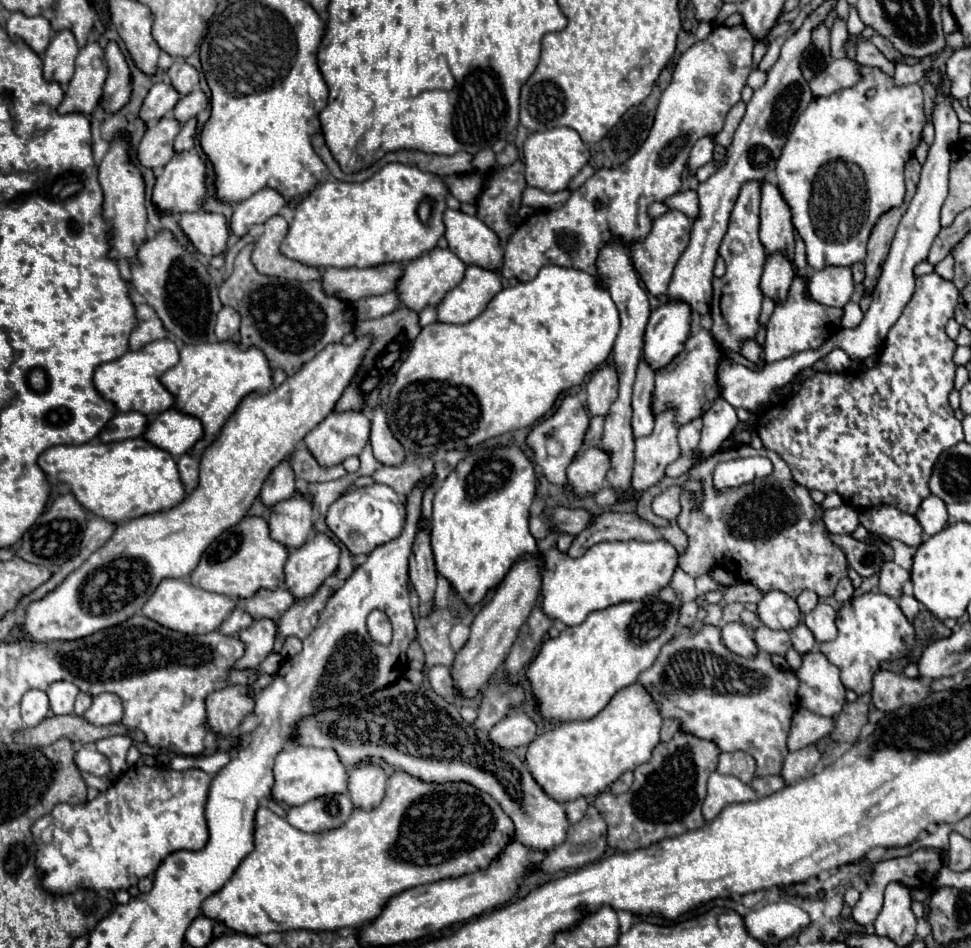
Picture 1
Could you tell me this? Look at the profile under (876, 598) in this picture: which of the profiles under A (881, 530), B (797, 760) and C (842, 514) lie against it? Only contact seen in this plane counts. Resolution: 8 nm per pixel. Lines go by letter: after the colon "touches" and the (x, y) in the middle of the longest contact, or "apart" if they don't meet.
A: apart
B: apart
C: apart

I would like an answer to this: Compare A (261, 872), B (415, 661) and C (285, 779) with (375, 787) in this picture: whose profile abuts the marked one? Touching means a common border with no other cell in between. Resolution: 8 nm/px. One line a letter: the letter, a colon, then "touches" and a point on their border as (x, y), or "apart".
A: touches (381, 800)
B: apart
C: touches (347, 780)

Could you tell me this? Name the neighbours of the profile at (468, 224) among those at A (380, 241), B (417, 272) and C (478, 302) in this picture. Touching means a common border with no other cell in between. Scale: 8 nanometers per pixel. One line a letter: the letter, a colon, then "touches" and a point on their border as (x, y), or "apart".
A: touches (443, 222)
B: touches (457, 256)
C: touches (483, 266)

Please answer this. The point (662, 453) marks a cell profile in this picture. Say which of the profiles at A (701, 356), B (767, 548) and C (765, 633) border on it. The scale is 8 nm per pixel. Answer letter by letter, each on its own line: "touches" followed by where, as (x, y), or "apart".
A: touches (673, 416)
B: touches (650, 487)
C: apart

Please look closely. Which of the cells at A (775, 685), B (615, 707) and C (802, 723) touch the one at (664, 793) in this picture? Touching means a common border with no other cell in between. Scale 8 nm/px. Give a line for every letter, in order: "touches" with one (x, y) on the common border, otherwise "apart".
A: touches (704, 738)
B: touches (649, 758)
C: apart

